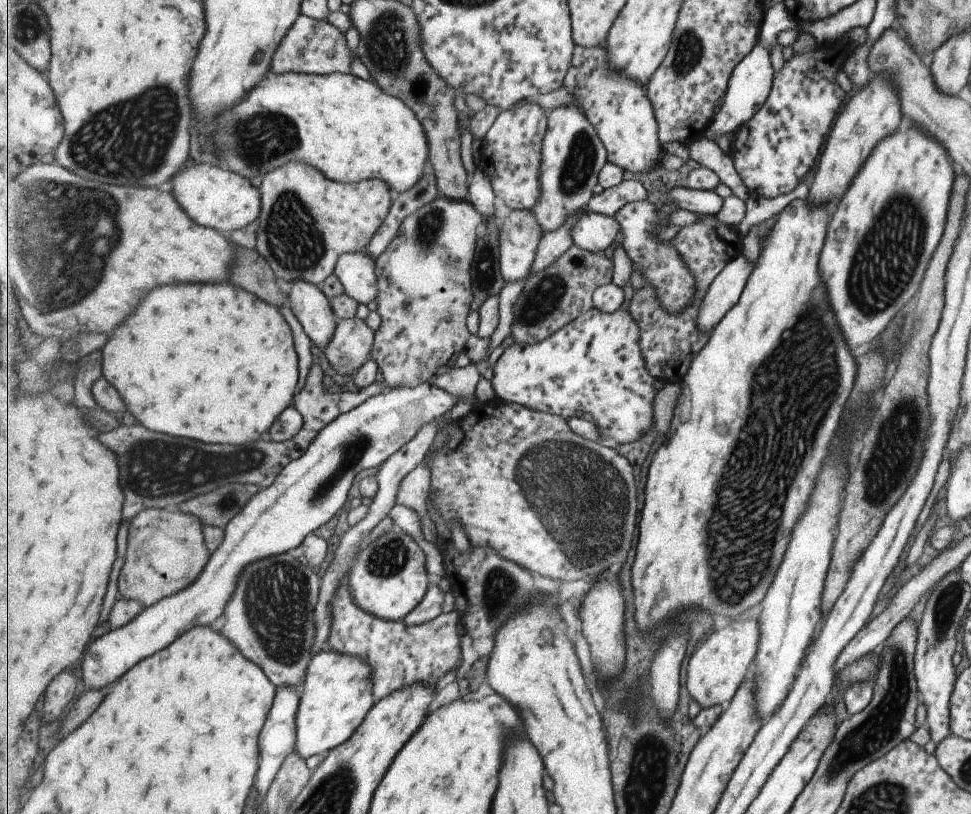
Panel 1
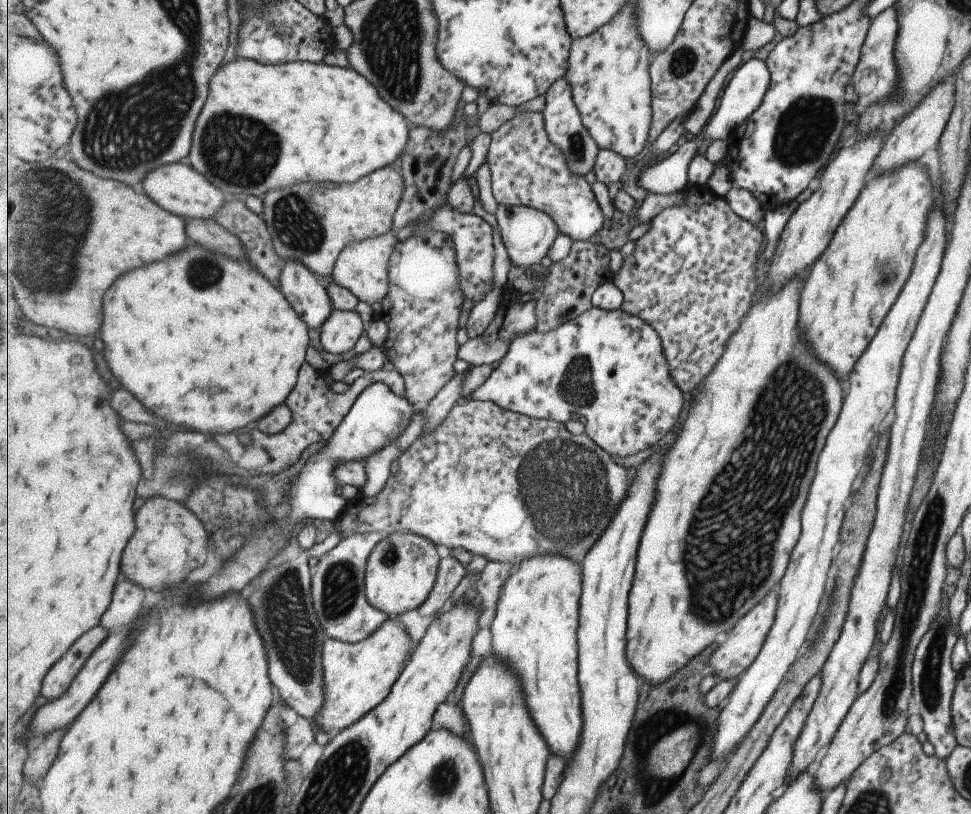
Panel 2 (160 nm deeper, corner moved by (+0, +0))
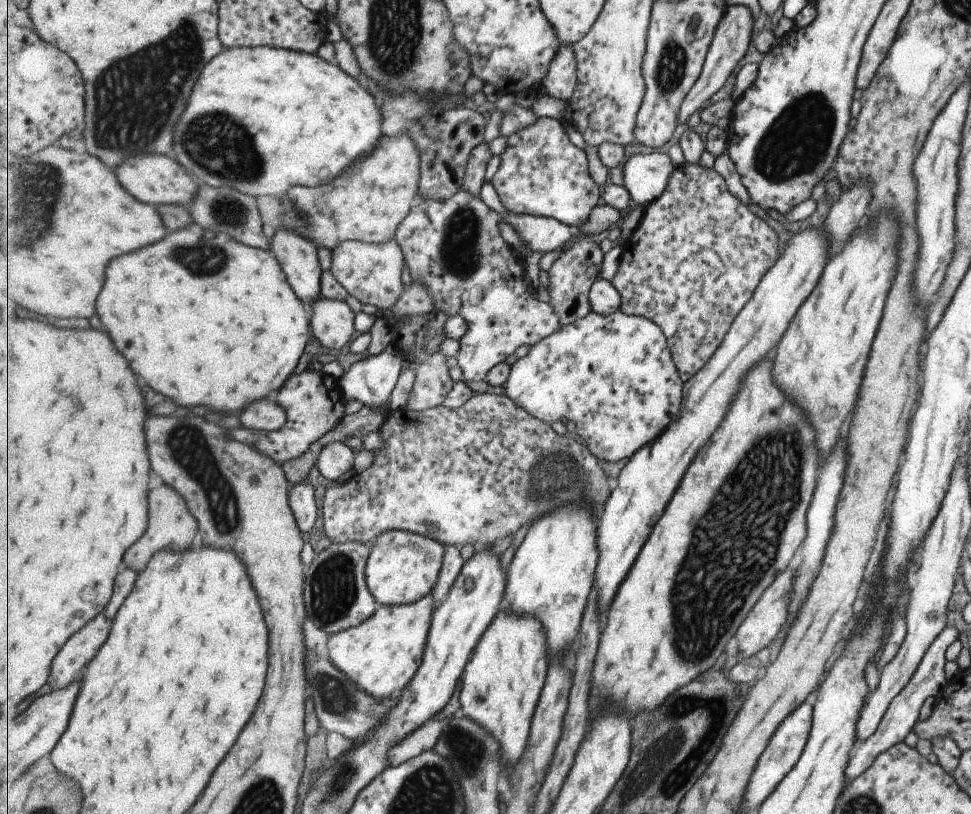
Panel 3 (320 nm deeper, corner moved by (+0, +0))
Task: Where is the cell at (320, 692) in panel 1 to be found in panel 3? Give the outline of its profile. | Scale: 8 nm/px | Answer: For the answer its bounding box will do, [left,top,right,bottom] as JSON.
[328,592,436,702]

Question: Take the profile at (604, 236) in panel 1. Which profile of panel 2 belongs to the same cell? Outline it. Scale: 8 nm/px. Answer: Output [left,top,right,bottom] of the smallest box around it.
[487,111,607,242]

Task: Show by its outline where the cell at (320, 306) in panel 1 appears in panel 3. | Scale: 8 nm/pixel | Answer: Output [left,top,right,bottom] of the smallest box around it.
[271,226,323,306]

